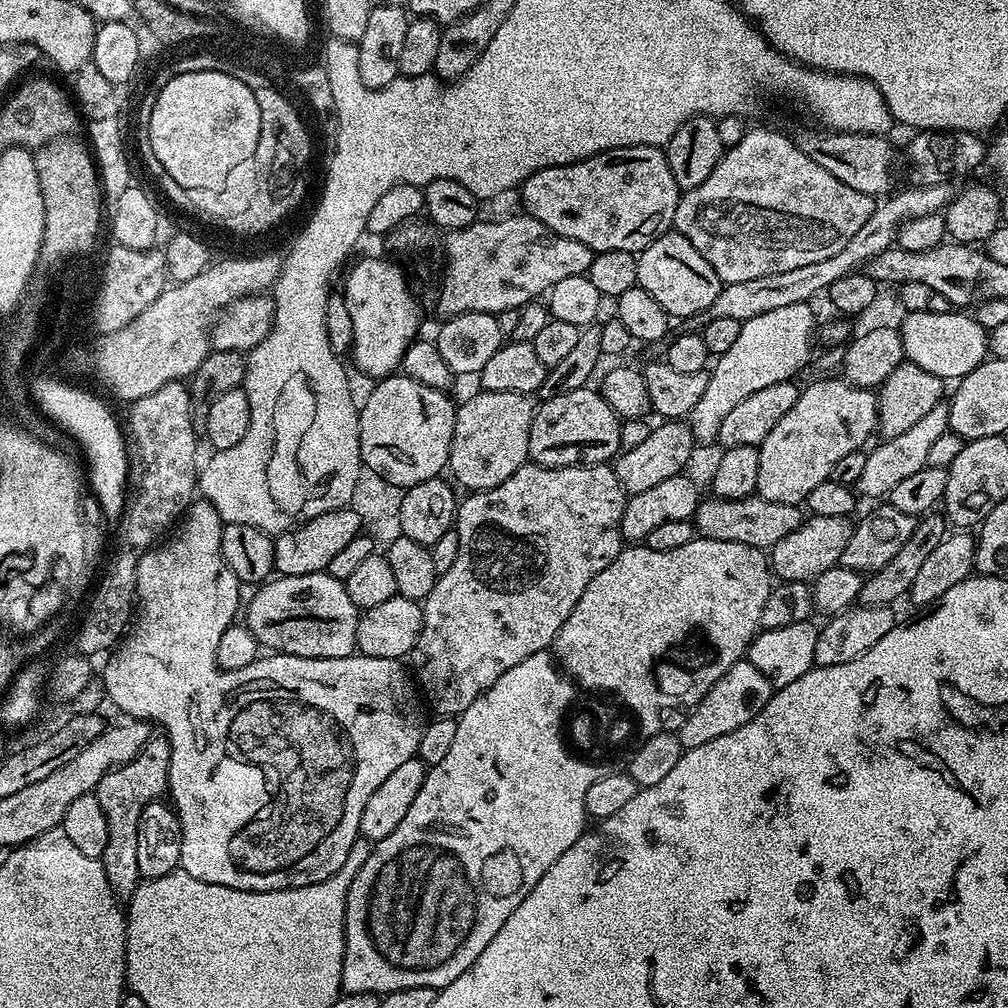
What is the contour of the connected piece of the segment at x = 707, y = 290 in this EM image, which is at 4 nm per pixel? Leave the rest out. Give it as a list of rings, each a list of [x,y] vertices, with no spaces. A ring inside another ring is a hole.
[[[669,230],[658,237],[643,252],[637,255],[638,278],[637,285],[650,294],[668,311],[669,317],[696,316],[707,313],[708,308],[718,298],[721,290],[718,274],[714,274],[714,266],[690,246],[690,242],[681,232]]]

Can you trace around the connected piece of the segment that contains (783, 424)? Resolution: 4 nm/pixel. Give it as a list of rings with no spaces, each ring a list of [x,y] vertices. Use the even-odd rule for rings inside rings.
[[[843,378],[809,383],[801,391],[798,402],[790,406],[778,426],[758,445],[756,492],[770,502],[803,505],[814,486],[830,479],[840,459],[865,447],[879,423],[880,405],[873,389],[856,388]]]

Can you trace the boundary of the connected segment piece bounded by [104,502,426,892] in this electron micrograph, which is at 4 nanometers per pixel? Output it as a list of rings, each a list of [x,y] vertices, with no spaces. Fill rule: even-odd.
[[[196,502],[184,513],[182,522],[175,525],[174,531],[167,539],[149,548],[147,552],[140,553],[140,561],[136,567],[138,611],[135,613],[130,631],[121,639],[115,651],[107,657],[109,660],[104,668],[104,688],[108,691],[109,698],[114,703],[120,704],[121,710],[126,714],[125,717],[151,722],[153,725],[161,724],[165,728],[161,729],[170,742],[168,792],[170,797],[172,796],[171,803],[174,805],[175,814],[180,819],[182,871],[202,882],[214,882],[218,886],[230,886],[251,892],[297,888],[330,878],[340,869],[342,862],[346,862],[354,842],[360,836],[362,810],[366,810],[370,794],[374,794],[374,790],[378,790],[378,786],[382,786],[382,782],[386,782],[386,778],[390,778],[390,773],[398,766],[402,766],[402,762],[416,756],[418,742],[422,742],[424,733],[426,708],[409,669],[405,665],[404,669],[400,660],[390,658],[374,658],[363,654],[353,654],[346,658],[302,658],[283,654],[264,654],[254,662],[250,662],[250,666],[242,666],[242,670],[223,672],[216,660],[208,660],[208,656],[204,656],[204,660],[168,660],[172,668],[160,668],[160,660],[156,660],[156,656],[160,656],[164,650],[174,650],[180,638],[206,638],[200,632],[190,630],[192,626],[202,626],[194,622],[194,618],[206,618],[198,614],[198,610],[210,610],[202,606],[202,602],[214,602],[210,598],[242,598],[240,580],[228,569],[222,558],[224,525],[218,510],[214,510],[211,504]],[[152,660],[156,660],[156,668],[148,668]]]

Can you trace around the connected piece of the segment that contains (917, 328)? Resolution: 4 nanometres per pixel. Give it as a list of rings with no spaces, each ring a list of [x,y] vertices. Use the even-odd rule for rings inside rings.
[[[964,310],[950,314],[910,312],[898,331],[907,363],[922,366],[922,370],[930,370],[930,374],[945,382],[959,382],[989,355],[988,332]]]

